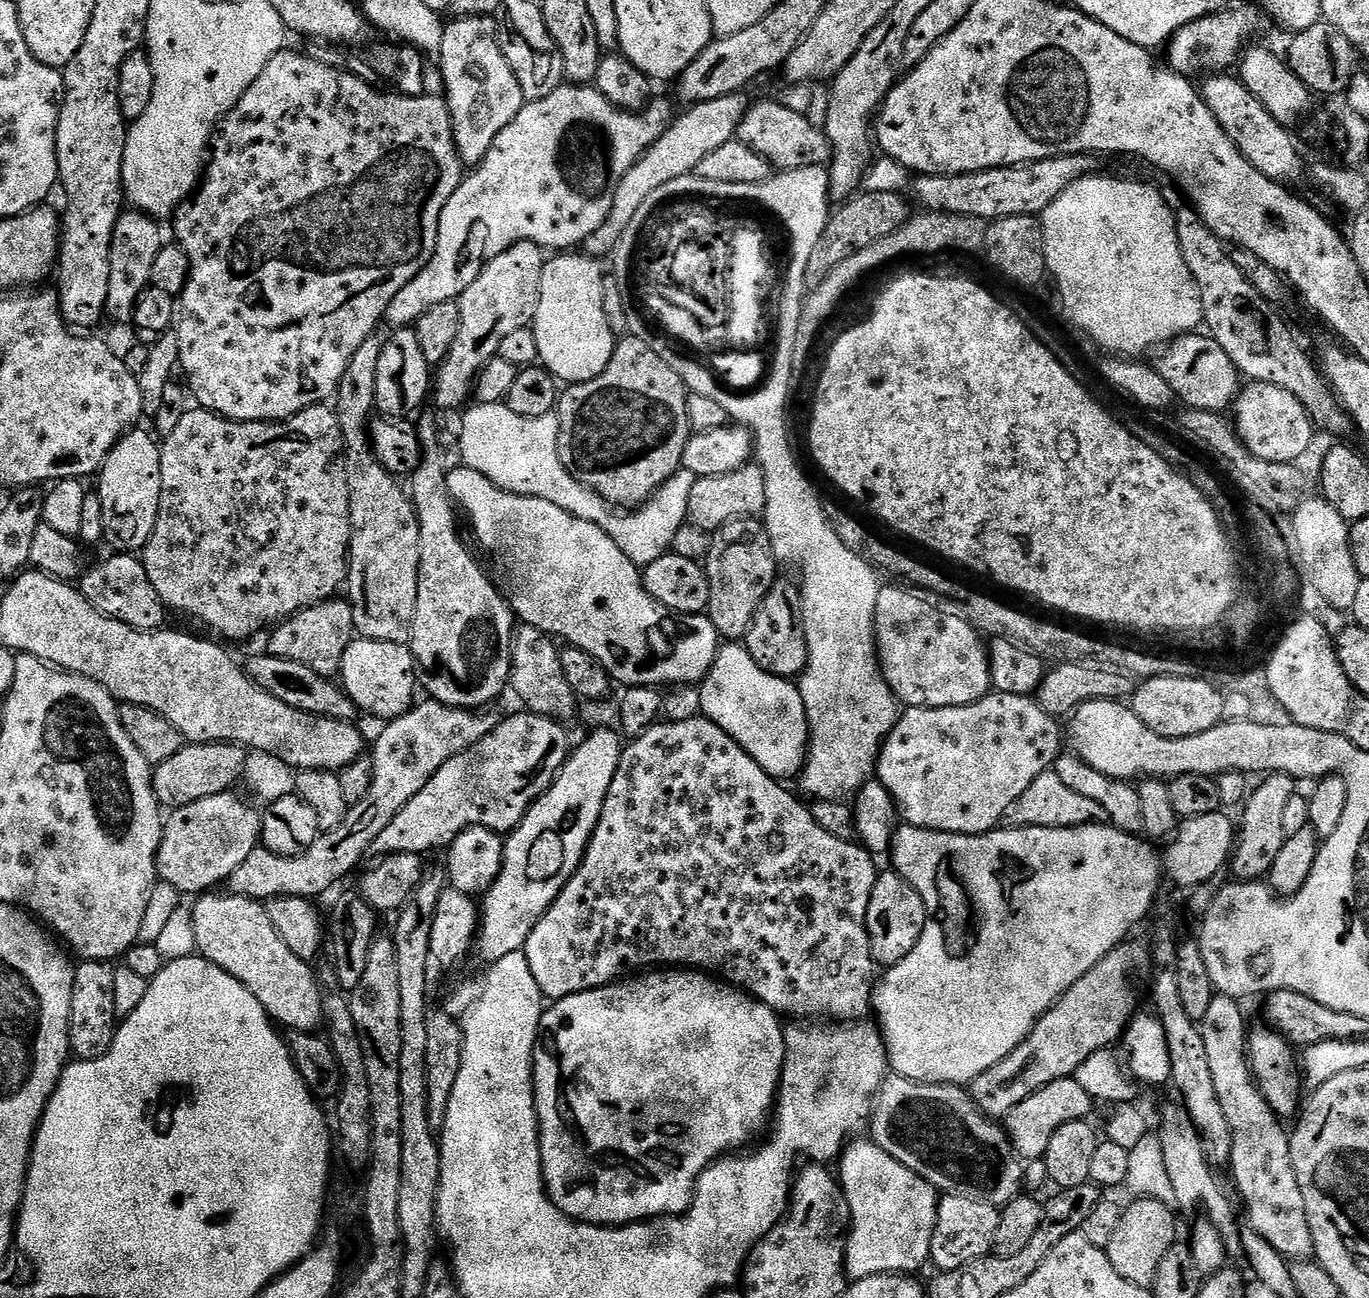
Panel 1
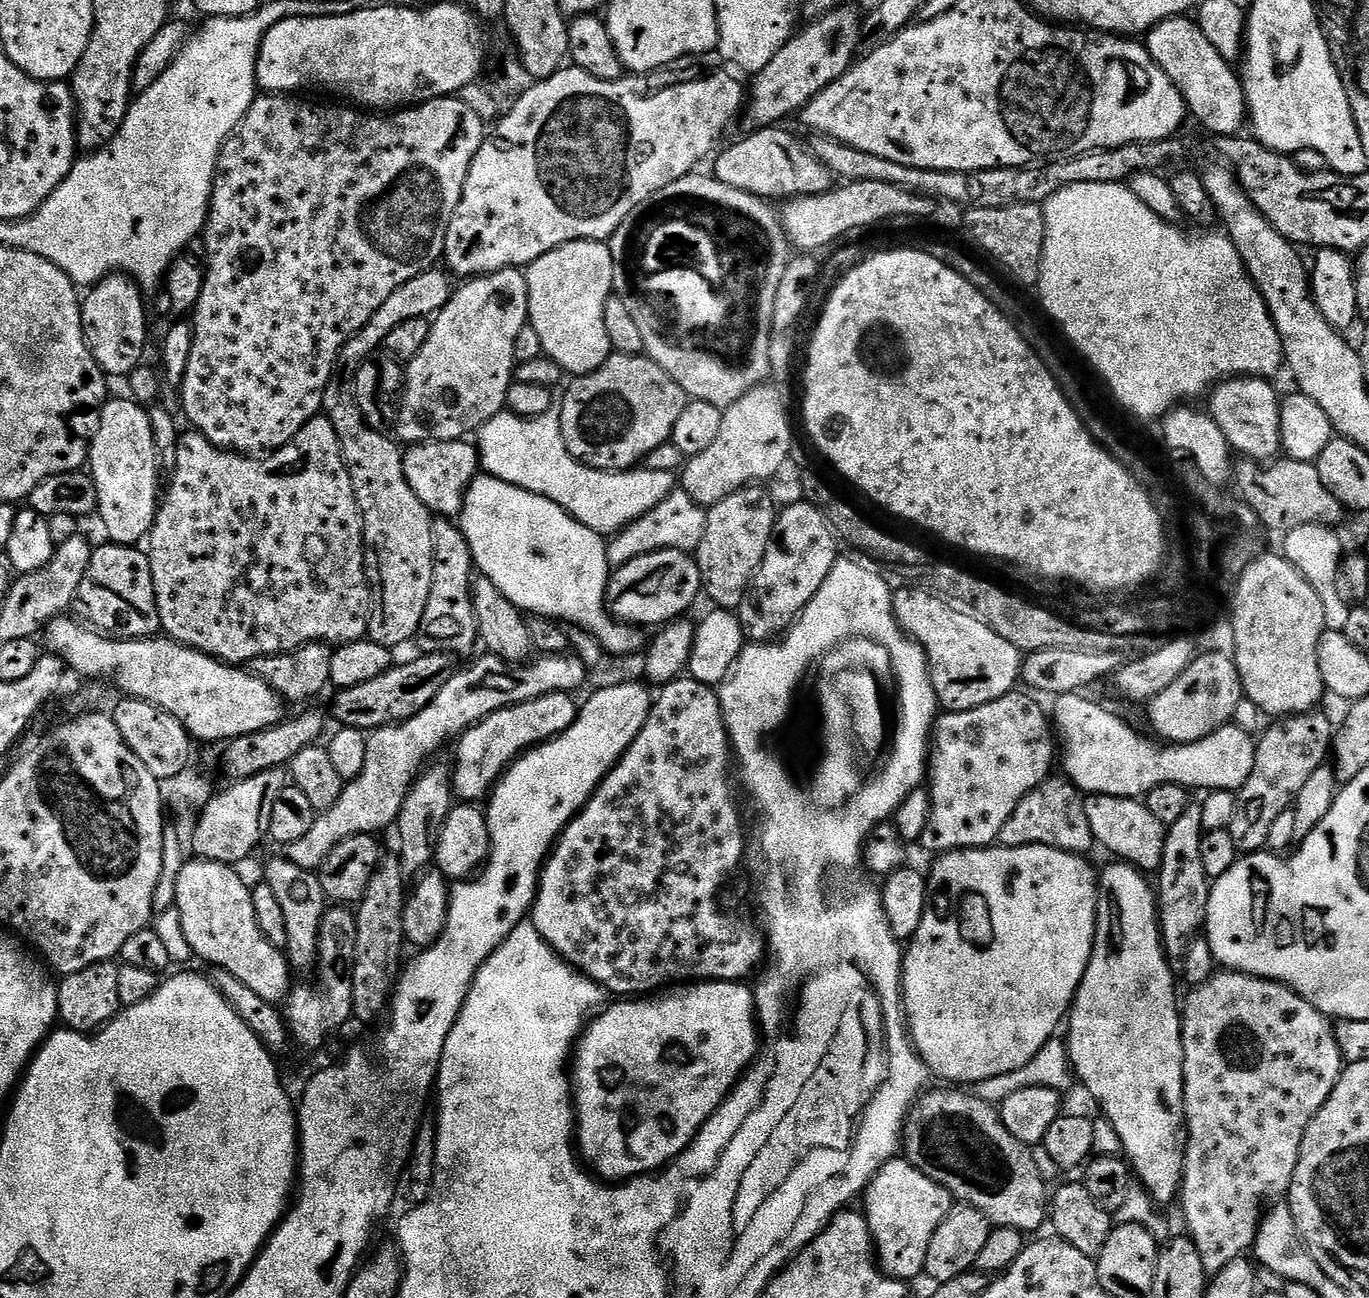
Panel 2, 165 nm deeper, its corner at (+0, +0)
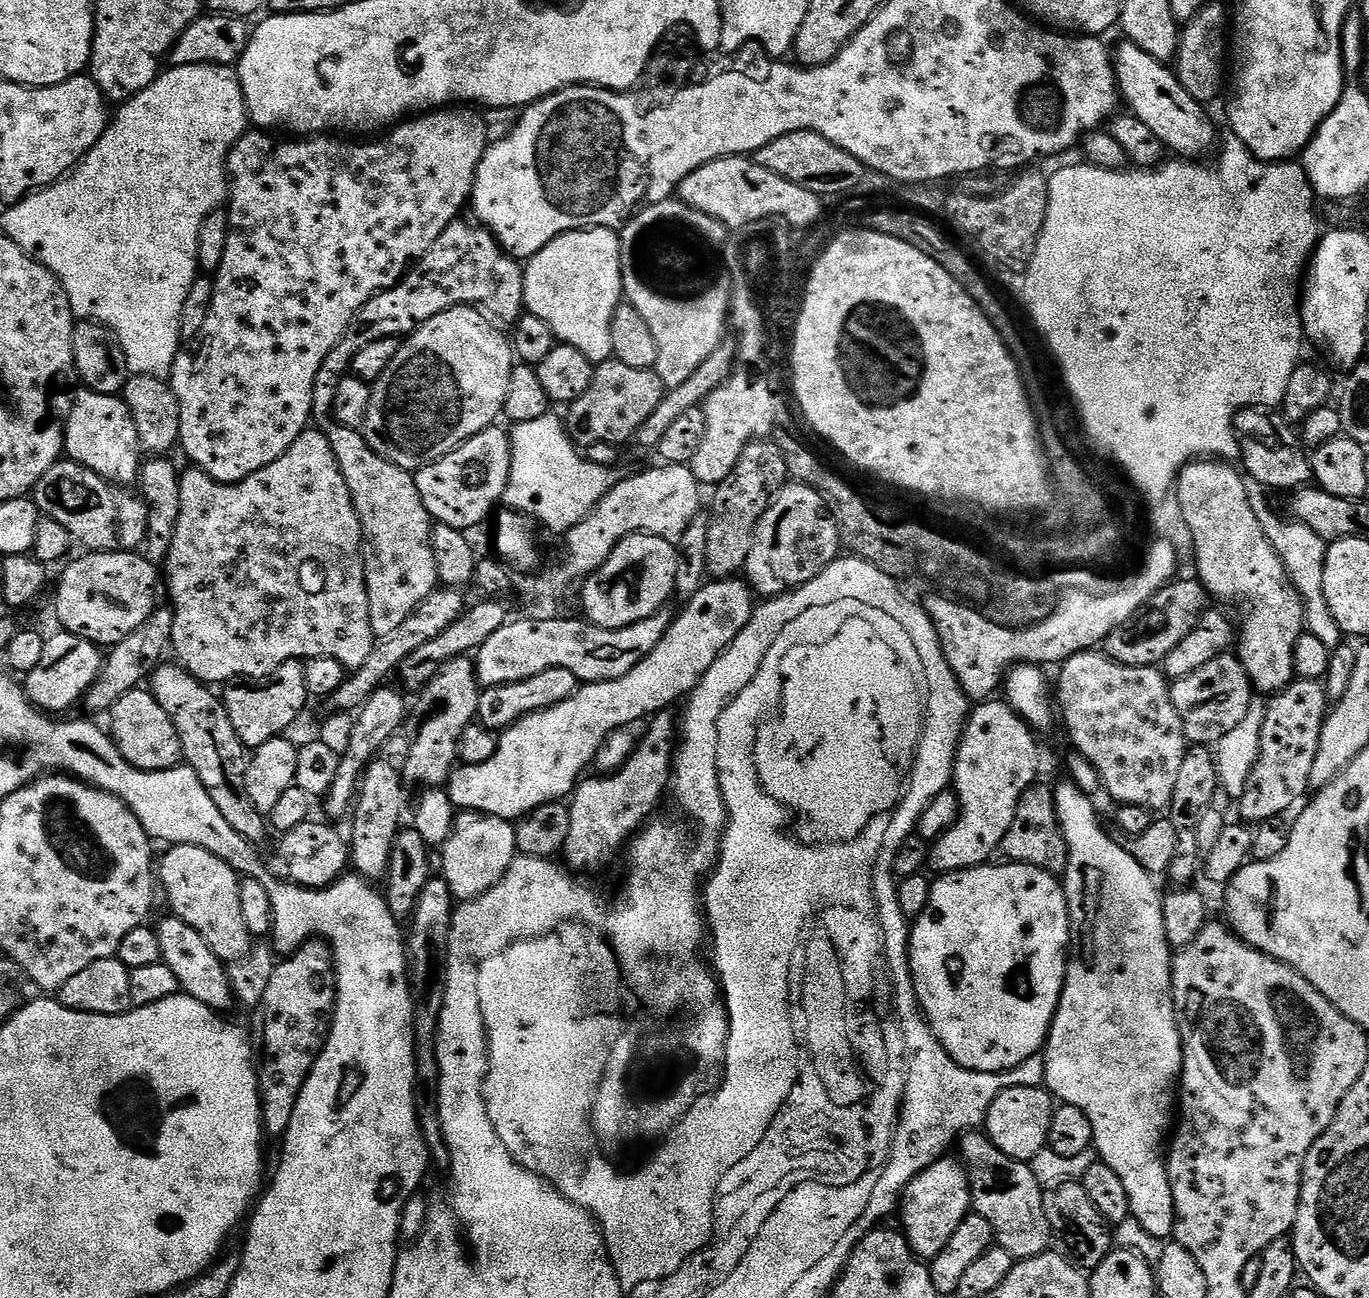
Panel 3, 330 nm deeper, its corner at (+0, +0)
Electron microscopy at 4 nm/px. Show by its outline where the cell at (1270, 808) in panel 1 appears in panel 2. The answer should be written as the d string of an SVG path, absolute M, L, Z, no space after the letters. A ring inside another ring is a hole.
M1321 710L1300 712L1296 716L1285 716L1271 721L1264 733L1259 733L1256 745L1256 761L1253 770L1236 797L1234 818L1227 828L1234 838L1237 853L1261 851L1268 843L1270 826L1282 810L1290 808L1296 801L1298 790L1310 779L1314 770L1325 767L1330 756L1334 724Z

